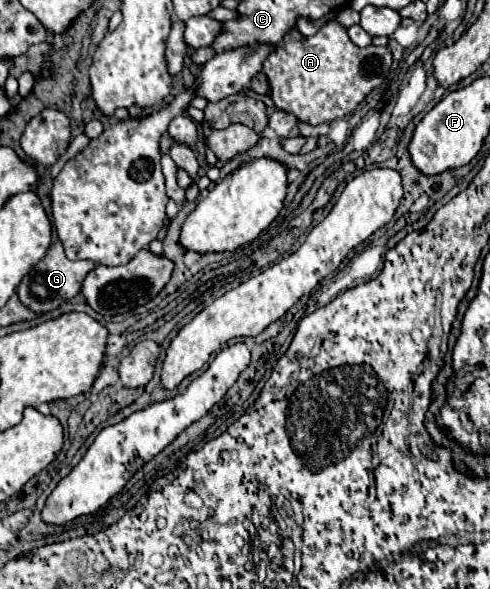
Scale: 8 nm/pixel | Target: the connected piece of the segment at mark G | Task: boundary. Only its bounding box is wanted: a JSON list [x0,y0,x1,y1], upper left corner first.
[17,241,95,313]

